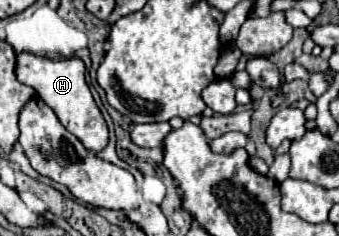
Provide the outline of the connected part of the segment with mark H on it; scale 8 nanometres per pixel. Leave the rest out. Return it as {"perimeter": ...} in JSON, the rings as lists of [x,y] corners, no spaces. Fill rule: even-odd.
{"perimeter":[[[26,52],[18,54],[18,68],[16,68],[18,80],[22,84],[34,88],[36,94],[54,110],[54,114],[64,124],[64,128],[68,132],[72,132],[90,152],[96,154],[108,144],[108,126],[92,98],[84,72],[86,72],[86,68],[80,58],[68,58],[68,60],[54,62],[50,58],[42,58],[42,56],[26,54]]]}

